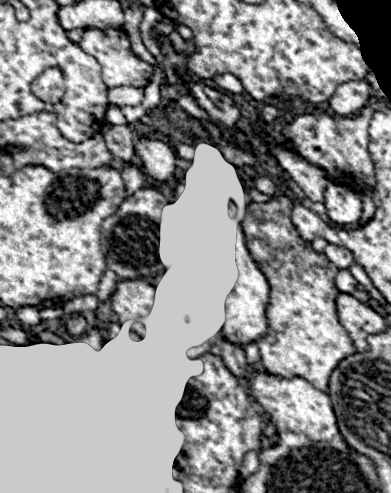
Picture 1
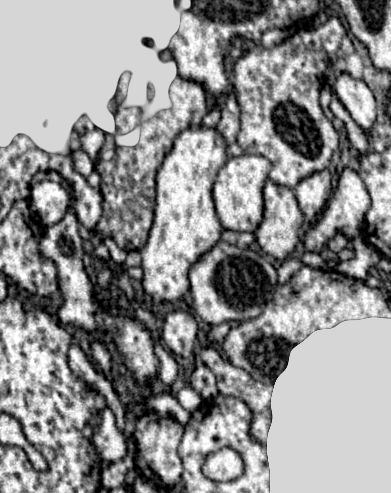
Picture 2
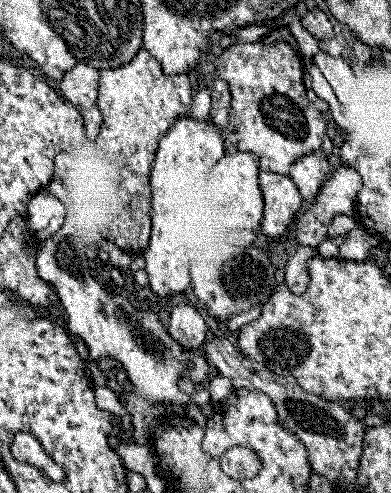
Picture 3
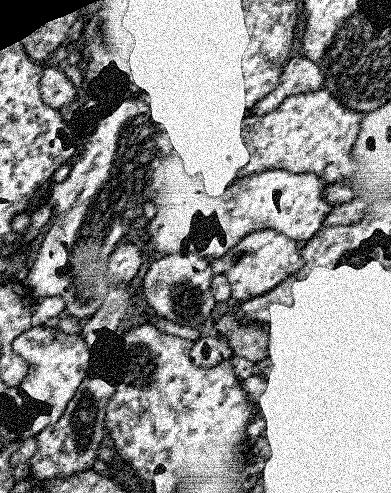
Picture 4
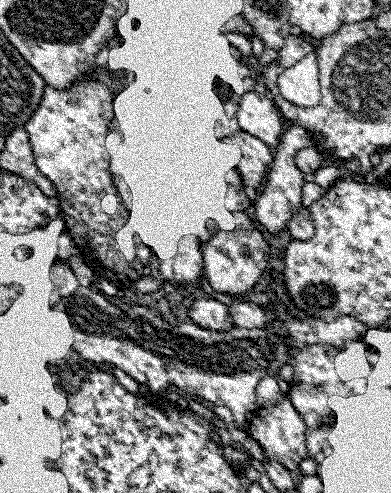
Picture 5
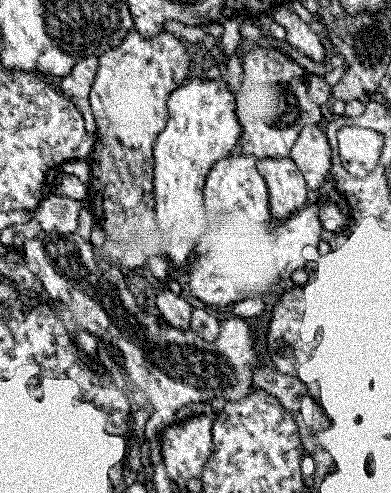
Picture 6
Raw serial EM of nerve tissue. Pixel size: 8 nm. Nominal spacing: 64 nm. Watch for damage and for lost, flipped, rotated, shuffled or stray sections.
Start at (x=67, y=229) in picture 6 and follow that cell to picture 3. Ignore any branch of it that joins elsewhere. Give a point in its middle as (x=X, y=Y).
(x=46, y=214)

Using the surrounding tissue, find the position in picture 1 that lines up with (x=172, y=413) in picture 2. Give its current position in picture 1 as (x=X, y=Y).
(x=123, y=95)

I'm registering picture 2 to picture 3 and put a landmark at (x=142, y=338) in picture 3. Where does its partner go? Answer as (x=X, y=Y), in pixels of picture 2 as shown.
(x=133, y=332)

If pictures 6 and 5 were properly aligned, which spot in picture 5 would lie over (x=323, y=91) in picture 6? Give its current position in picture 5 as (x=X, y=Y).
(x=237, y=50)

